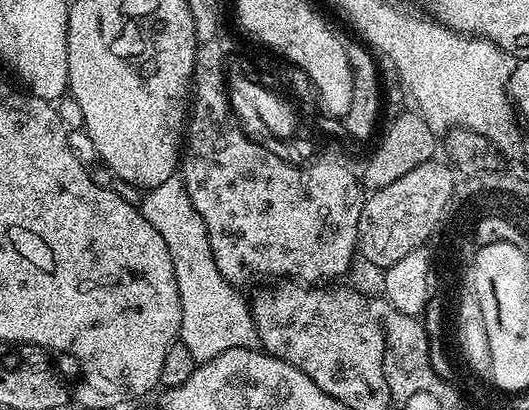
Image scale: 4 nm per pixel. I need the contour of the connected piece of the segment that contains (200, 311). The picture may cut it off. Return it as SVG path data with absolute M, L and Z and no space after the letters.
M180 174L167 177L163 185L155 185L144 192L145 200L139 203L143 217L153 228L159 232L159 237L167 244L171 252L171 265L175 268L175 285L179 285L179 305L183 305L183 321L179 341L187 345L191 357L195 357L198 363L211 361L211 357L219 357L219 353L227 353L227 349L239 349L240 347L258 346L257 326L253 320L253 313L247 299L242 292L232 287L219 271L219 265L215 263L215 253L211 253L211 241L207 241L207 229L203 225L203 217L191 205L191 197L185 188L185 181Z

